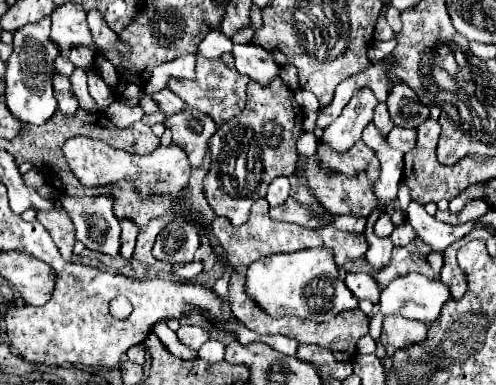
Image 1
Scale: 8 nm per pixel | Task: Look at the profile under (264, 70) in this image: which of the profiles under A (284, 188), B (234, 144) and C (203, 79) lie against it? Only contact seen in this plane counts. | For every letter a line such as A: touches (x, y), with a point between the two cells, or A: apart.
A: apart
B: touches (263, 84)
C: touches (236, 69)

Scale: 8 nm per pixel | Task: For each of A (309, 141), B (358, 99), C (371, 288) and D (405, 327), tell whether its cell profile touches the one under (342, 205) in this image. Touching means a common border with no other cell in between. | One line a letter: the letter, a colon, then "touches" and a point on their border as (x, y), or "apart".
A: touches (316, 152)
B: touches (338, 151)
C: apart
D: apart

